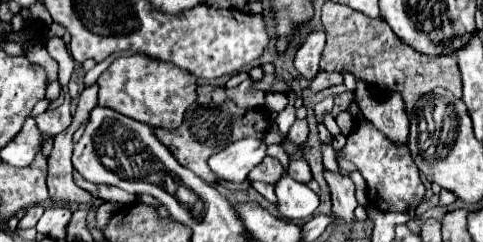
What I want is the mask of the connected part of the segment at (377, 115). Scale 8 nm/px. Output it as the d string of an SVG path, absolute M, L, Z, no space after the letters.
M357 82L357 106L363 116L393 144L405 146L409 138L409 118L403 106L403 98L393 94L385 100L375 100L365 82Z

